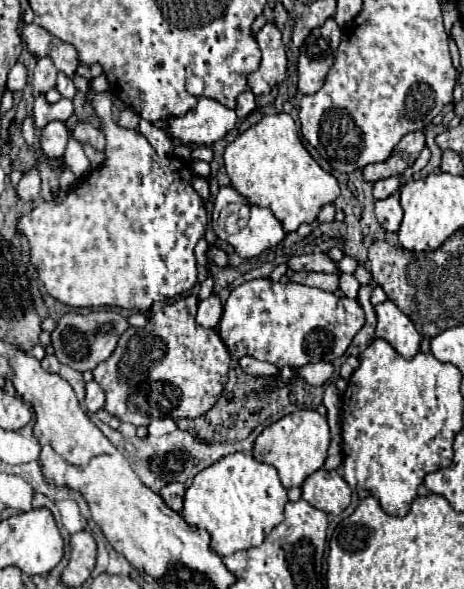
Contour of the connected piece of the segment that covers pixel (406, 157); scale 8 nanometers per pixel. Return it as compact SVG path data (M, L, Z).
M421 130L405 134L385 162L367 164L363 168L363 180L377 182L377 180L383 180L383 178L399 176L405 168L413 166L413 162L417 160L417 156L423 148L425 148L425 136L423 136Z

